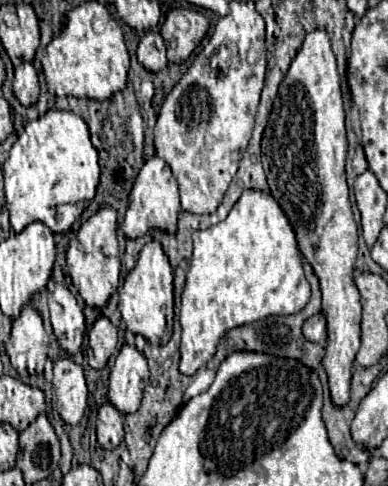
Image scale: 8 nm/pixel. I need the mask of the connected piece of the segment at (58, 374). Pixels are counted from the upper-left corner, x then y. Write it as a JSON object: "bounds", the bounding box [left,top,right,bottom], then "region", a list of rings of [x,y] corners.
{"bounds":[54,357,86,425],"region":[[[70,357],[54,361],[54,393],[56,411],[68,425],[78,425],[86,411],[86,381],[84,371]]]}

